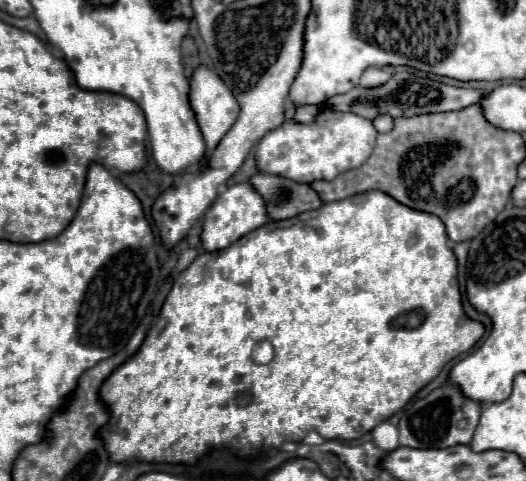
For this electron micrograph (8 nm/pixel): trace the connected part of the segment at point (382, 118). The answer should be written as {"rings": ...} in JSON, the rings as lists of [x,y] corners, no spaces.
{"rings":[[[379,114],[373,118],[373,126],[377,132],[391,132],[393,130],[393,118],[389,114]]]}

